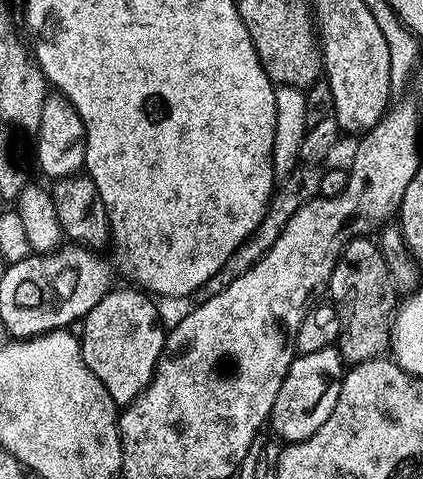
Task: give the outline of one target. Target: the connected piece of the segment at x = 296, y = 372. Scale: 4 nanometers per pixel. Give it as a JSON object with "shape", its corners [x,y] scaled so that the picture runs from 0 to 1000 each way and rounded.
{"shape":[[[773,722],[761,727],[761,735],[733,735],[693,747],[676,777],[676,793],[667,793],[657,827],[648,827],[648,852],[638,866],[641,904],[655,916],[674,914],[669,921],[681,927],[742,910],[742,902],[771,885],[780,860],[790,860],[790,843],[799,843],[799,818],[809,818],[816,779],[818,758],[794,722]]]}

